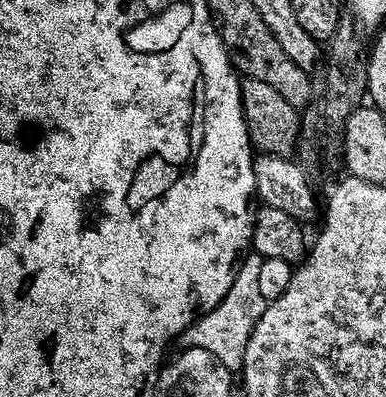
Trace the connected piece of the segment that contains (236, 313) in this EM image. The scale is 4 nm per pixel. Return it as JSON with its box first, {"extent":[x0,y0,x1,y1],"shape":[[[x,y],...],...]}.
{"extent":[178,279,269,372],"shape":[[[236,279],[220,304],[203,312],[185,332],[179,334],[178,341],[183,348],[198,346],[208,351],[230,372],[239,372],[249,335],[268,305],[269,302],[261,294],[260,283],[257,280],[252,283],[242,283]]]}

